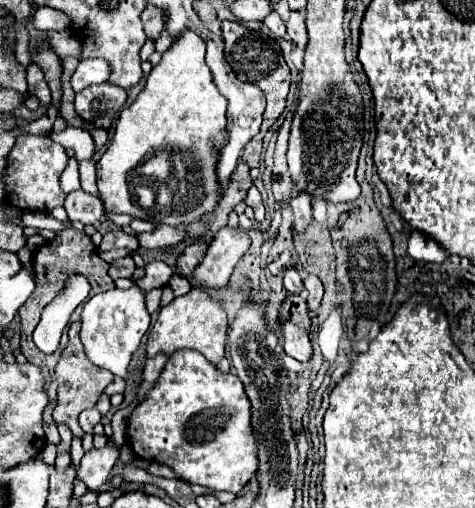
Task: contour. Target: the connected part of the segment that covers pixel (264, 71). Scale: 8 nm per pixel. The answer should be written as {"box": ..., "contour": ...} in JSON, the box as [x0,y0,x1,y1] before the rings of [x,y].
{"box":[222,21,290,167],"contour":[[[224,21],[222,23],[222,39],[224,39],[224,51],[226,51],[226,61],[230,63],[230,67],[238,73],[240,81],[248,81],[252,85],[258,85],[264,95],[266,95],[266,111],[264,111],[264,123],[260,133],[246,145],[244,153],[242,153],[242,163],[246,163],[248,167],[260,167],[260,159],[262,159],[262,137],[264,133],[274,125],[274,121],[280,117],[280,113],[286,107],[286,97],[288,97],[288,89],[290,89],[290,69],[282,57],[280,45],[276,39],[268,37],[262,31],[252,31],[246,29],[244,25],[236,23],[236,21]]]}

